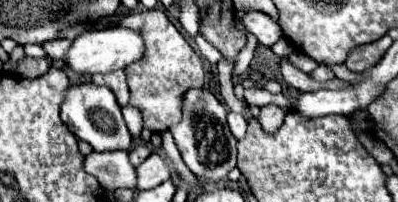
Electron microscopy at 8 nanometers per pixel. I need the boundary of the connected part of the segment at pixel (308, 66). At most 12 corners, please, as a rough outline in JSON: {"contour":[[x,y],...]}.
{"contour":[[295,51],[289,61],[310,74],[318,64],[302,52]]}

